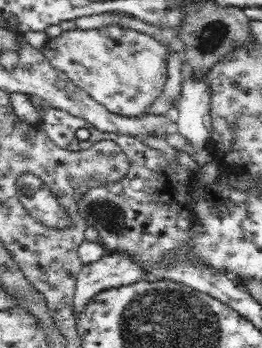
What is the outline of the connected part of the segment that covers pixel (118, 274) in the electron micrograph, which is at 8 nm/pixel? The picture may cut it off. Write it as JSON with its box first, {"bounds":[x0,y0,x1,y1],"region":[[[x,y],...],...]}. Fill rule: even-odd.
{"bounds":[74,251,147,328],"region":[[[109,251],[98,259],[98,261],[89,264],[83,264],[83,268],[79,271],[78,277],[76,279],[76,285],[74,287],[74,318],[76,318],[76,328],[77,328],[77,317],[84,311],[84,307],[86,304],[96,295],[100,293],[100,291],[104,291],[106,289],[110,289],[113,287],[122,287],[125,285],[132,285],[136,283],[138,280],[145,278],[147,275],[147,271],[140,267],[127,253],[120,251]]]}

